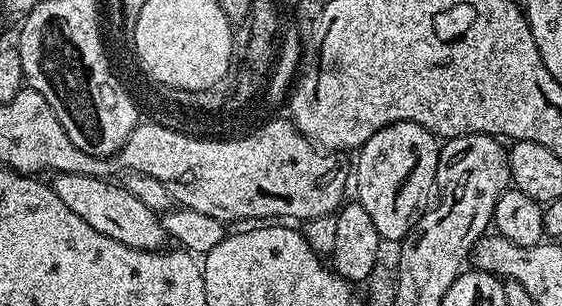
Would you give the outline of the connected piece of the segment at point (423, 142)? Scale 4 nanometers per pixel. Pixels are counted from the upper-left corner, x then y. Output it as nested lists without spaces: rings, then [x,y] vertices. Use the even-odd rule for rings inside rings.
[[[398,121],[372,135],[357,150],[357,204],[368,211],[368,219],[376,226],[383,242],[401,242],[426,212],[434,191],[438,166],[439,138],[416,123]]]

